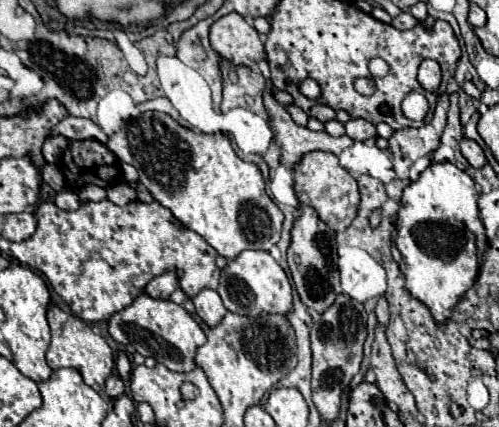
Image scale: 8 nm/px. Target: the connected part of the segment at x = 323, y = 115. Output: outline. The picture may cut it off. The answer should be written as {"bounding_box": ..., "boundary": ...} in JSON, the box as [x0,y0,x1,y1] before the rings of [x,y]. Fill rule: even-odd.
{"bounding_box":[309,103,335,121],"boundary":[[[317,103],[317,105],[313,105],[311,107],[311,111],[309,111],[309,115],[311,117],[317,117],[319,121],[331,121],[331,119],[335,119],[335,111],[331,109],[331,107],[327,107],[327,105],[321,105],[321,103]]]}

